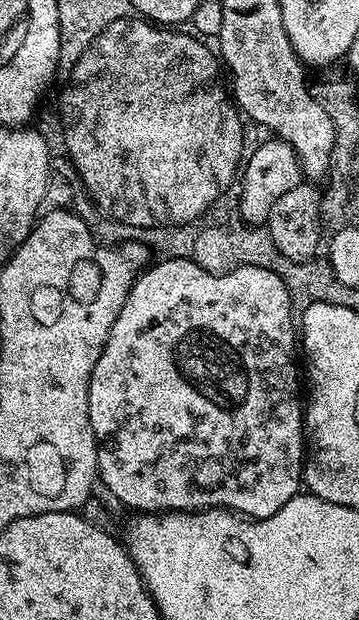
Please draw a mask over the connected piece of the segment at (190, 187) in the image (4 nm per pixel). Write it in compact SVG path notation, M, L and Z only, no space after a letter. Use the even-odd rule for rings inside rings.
M144 17L111 21L111 25L107 25L107 29L103 29L103 33L99 33L85 43L85 51L79 57L79 61L71 64L71 70L73 72L70 73L69 80L66 81L65 88L61 91L59 122L63 127L63 133L66 134L68 159L73 163L74 169L78 171L84 194L93 198L94 205L101 210L100 214L104 218L126 222L129 227L134 229L179 227L182 223L190 223L198 219L213 201L230 190L228 187L232 185L233 178L235 178L235 183L239 175L239 168L243 163L241 155L245 131L243 116L226 89L217 87L213 60L206 54L203 47L198 47L197 43L191 39L184 39L183 30L170 29L168 26L150 22Z

